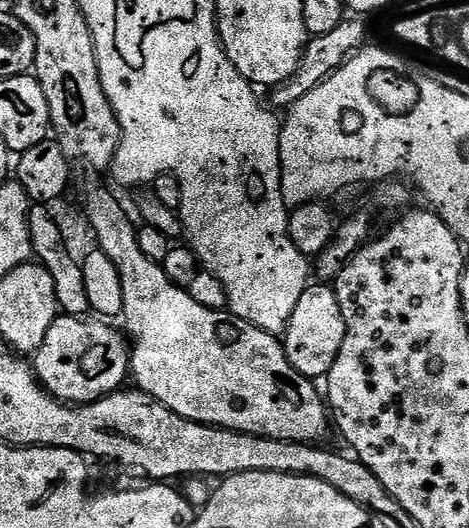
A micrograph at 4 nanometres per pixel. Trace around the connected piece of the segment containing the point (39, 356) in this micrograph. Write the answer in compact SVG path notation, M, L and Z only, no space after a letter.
M57 316L56 322L46 331L46 339L42 339L42 347L34 355L34 368L36 377L41 385L52 394L53 397L69 405L89 405L100 397L107 397L121 388L120 385L130 373L130 345L127 340L120 338L116 329L111 329L111 324L100 319L91 319L87 316L69 317Z

